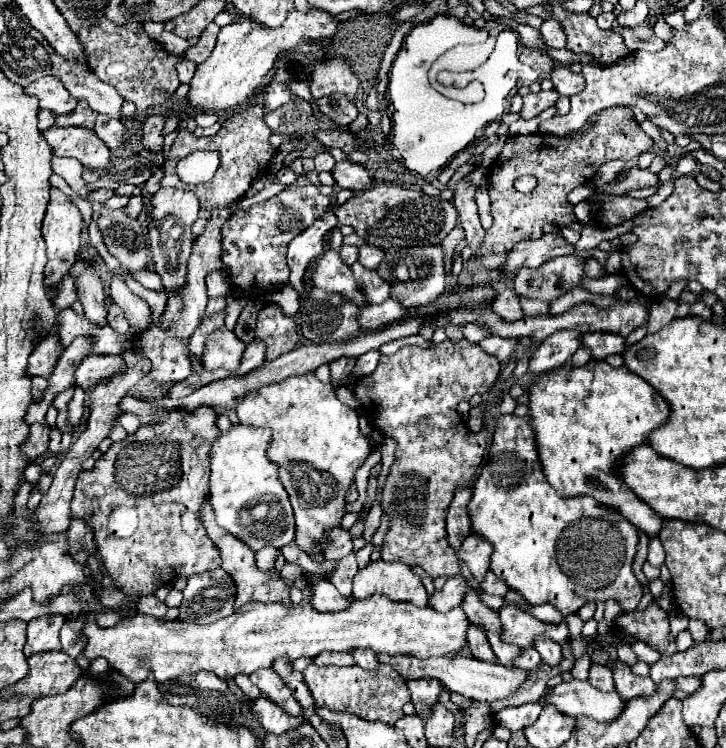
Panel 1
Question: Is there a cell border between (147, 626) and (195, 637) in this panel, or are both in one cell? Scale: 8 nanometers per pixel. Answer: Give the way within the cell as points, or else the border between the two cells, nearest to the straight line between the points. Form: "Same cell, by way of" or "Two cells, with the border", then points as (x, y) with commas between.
Same cell, by way of (171, 640)

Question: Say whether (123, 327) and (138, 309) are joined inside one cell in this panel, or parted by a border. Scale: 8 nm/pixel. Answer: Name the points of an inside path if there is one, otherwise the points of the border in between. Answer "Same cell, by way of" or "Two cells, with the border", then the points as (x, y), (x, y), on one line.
Two cells, with the border (112, 301), (116, 302), (116, 305), (119, 305), (121, 307), (121, 310), (125, 313), (125, 318), (127, 319), (130, 328)

